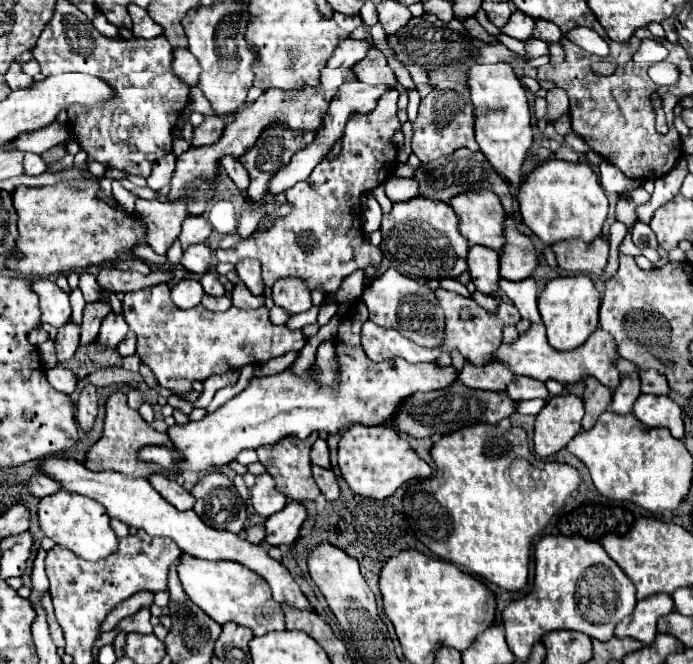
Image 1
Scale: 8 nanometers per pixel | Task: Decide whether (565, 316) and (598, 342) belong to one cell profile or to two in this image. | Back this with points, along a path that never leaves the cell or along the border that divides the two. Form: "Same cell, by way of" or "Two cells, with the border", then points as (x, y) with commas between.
Two cells, with the border (565, 351), (580, 347), (580, 344), (585, 343), (593, 334), (593, 331), (596, 331), (598, 328)

